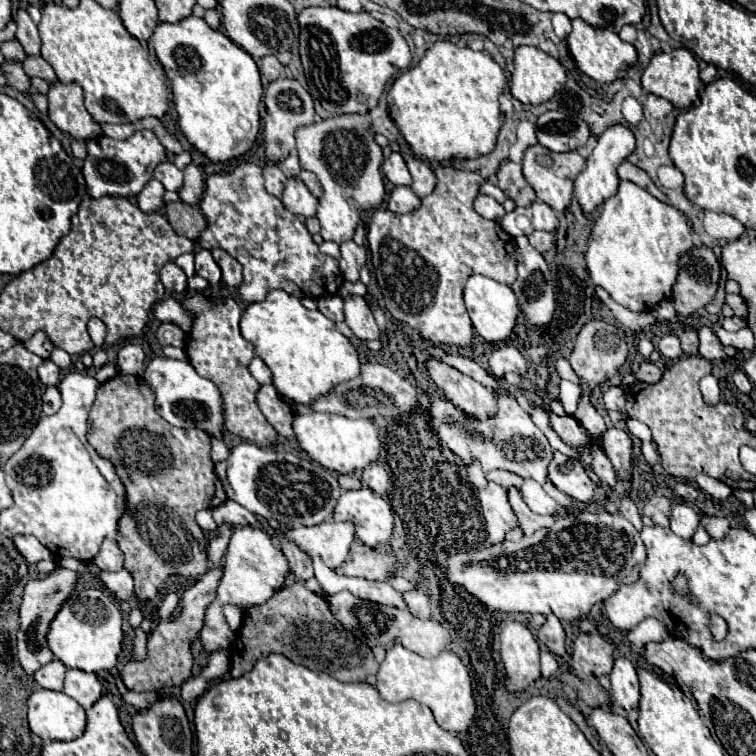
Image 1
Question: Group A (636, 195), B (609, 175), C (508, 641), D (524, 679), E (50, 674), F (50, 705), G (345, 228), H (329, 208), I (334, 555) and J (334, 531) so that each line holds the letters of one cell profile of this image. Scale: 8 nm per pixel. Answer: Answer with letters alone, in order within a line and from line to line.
A
B
C D
E
F
G H
I J

